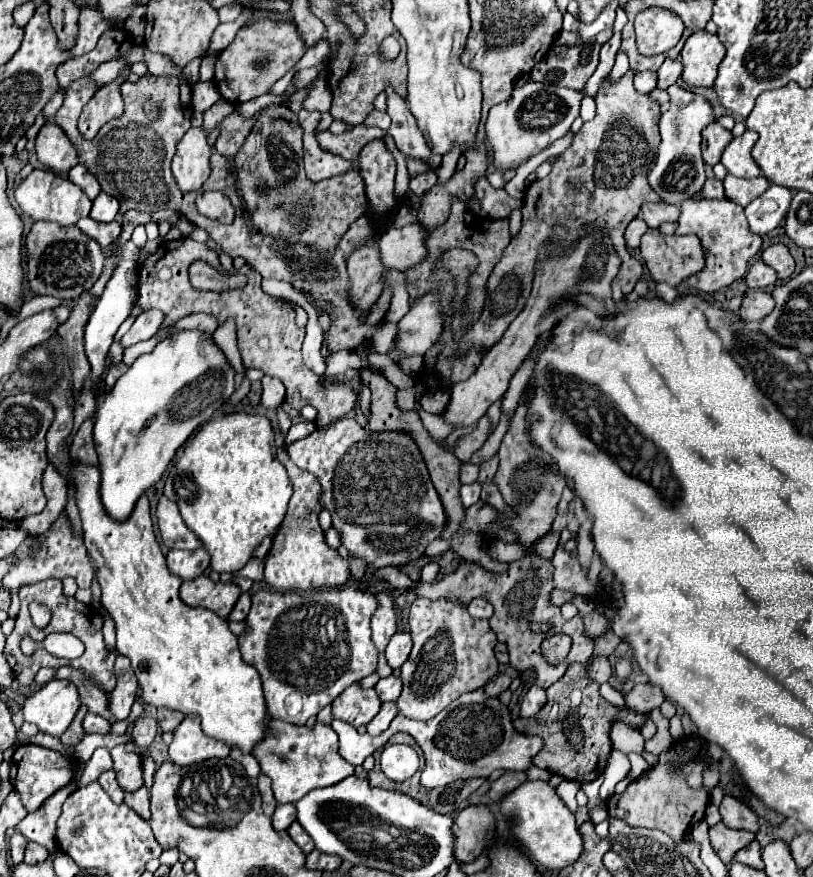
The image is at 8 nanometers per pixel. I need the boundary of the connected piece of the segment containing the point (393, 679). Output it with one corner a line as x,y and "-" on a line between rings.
390,675
386,679
380,679
374,689
376,689
380,701
396,701
402,691
402,681
398,675

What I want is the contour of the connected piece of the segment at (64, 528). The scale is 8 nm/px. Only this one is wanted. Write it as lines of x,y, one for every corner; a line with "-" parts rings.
64,510
59,515
57,522
52,524
49,528
48,535
42,543
42,549
38,553
36,559
30,559
26,557
24,561
16,563
6,579
4,579
4,587
12,593
16,593
22,585
30,585
30,583
38,583
42,579
50,579
50,577
56,577
56,579
64,579
64,577
74,577
78,587
80,589
90,589
90,583
92,583
92,577
94,577
94,571
92,571
92,563
88,559
88,553
86,553
86,547
82,547
82,541
74,535
72,529
70,529
70,523
66,519
66,513

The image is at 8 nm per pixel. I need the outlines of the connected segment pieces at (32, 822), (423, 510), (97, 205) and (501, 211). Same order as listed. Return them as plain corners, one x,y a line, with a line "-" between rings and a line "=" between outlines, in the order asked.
70,781
70,785
62,787
58,793
54,793
54,797
50,797
42,809
38,809
38,813
30,813
26,815
16,829
28,839
28,841
36,841
40,845
46,845
46,849
54,849
56,845
56,821
60,817
60,807
66,801
66,797
70,793
76,791
76,781
=
340,419
324,429
316,429
300,441
294,441
286,451
296,467
318,477
318,483
322,485
320,505
330,511
332,527
340,533
342,545
352,557
360,557
372,567
404,567
406,563
424,557
428,543
442,537
448,517
430,481
422,455
410,437
390,431
374,433
358,425
356,419
=
100,193
96,199
94,199
94,205
92,205
92,211
90,211
90,217
94,221
104,221
104,223
110,223
118,217
118,201
106,193
=
486,177
476,179
476,183
474,183
474,197
482,205
480,215
482,217
488,217
488,219
508,217
512,209
522,207
522,201
520,199
512,199
504,189
494,189
486,181

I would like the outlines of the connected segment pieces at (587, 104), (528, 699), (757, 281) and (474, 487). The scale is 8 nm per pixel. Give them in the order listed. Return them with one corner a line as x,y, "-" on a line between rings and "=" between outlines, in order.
587,96
582,100
580,108
580,117
584,122
590,121
594,118
596,112
596,105
594,97
=
528,687
520,705
520,717
524,719
534,717
544,707
544,703
546,703
546,691
540,687
=
758,259
758,261
750,267
750,271
748,271
748,275
746,275
746,283
748,283
748,287
752,287
752,289
770,287
770,285
774,285
776,281
778,281
776,271
774,271
772,267
768,267
762,259
=
472,483
472,485
462,485
460,497
462,497
462,503
464,503
464,507
466,507
466,509
468,509
470,505
478,503
478,501
480,501
480,485
478,485
478,483

